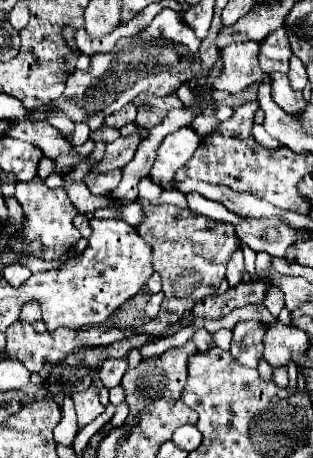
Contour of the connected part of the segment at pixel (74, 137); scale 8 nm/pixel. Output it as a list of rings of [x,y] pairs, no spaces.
[[[81,122],[81,124],[75,124],[75,130],[73,130],[73,132],[69,132],[69,134],[59,132],[59,134],[61,134],[61,138],[63,138],[65,142],[69,142],[71,146],[79,146],[79,144],[87,142],[89,132],[91,132],[91,130],[89,130],[89,126],[87,126],[85,122]]]

